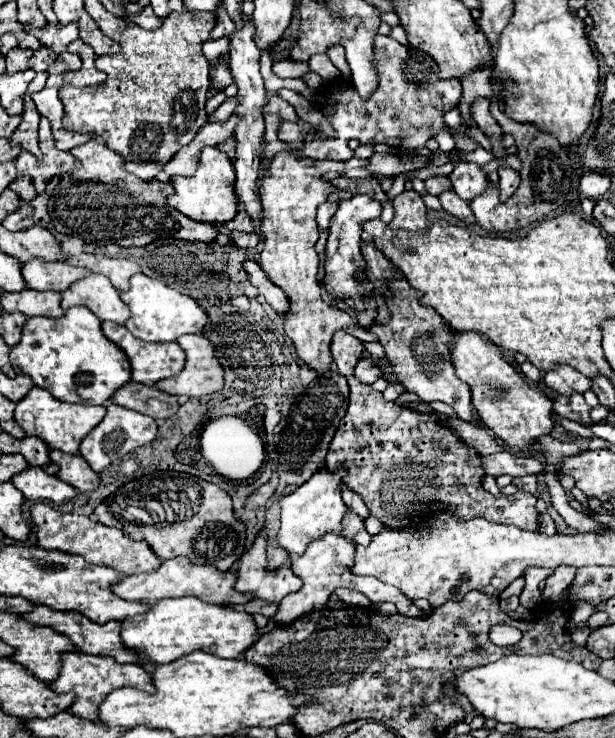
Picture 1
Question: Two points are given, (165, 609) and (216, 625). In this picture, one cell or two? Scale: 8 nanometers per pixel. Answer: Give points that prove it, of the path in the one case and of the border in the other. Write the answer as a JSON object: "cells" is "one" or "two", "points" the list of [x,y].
{"cells":"one","points":[[194,614]]}

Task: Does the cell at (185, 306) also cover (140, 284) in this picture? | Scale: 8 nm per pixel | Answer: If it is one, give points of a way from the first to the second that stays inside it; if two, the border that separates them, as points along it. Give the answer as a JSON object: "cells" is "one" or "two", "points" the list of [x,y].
{"cells":"one","points":[[158,302]]}

